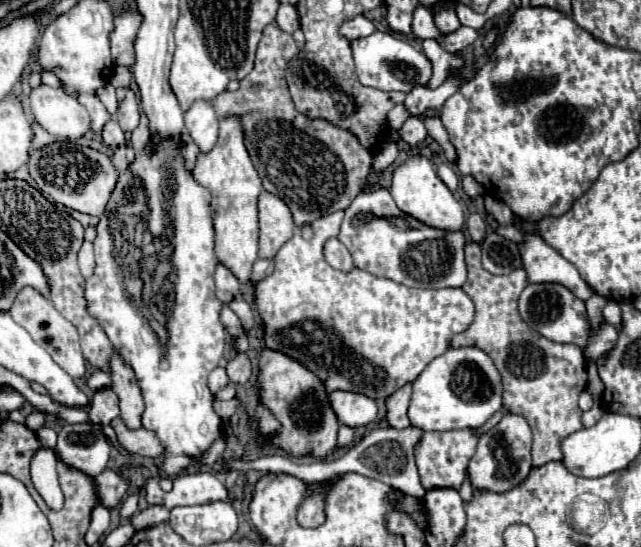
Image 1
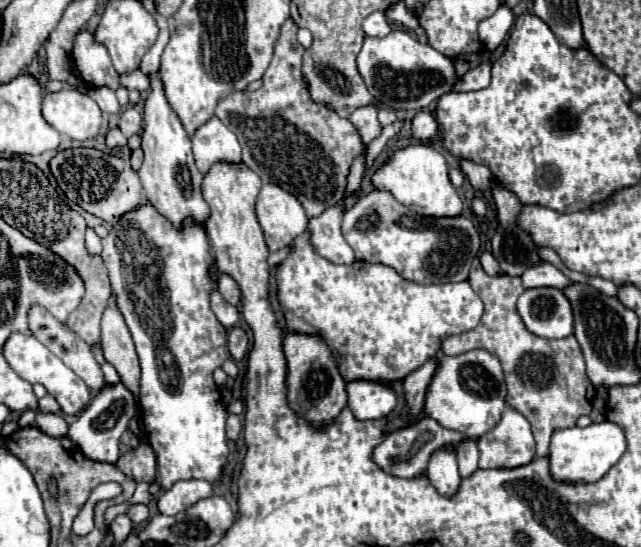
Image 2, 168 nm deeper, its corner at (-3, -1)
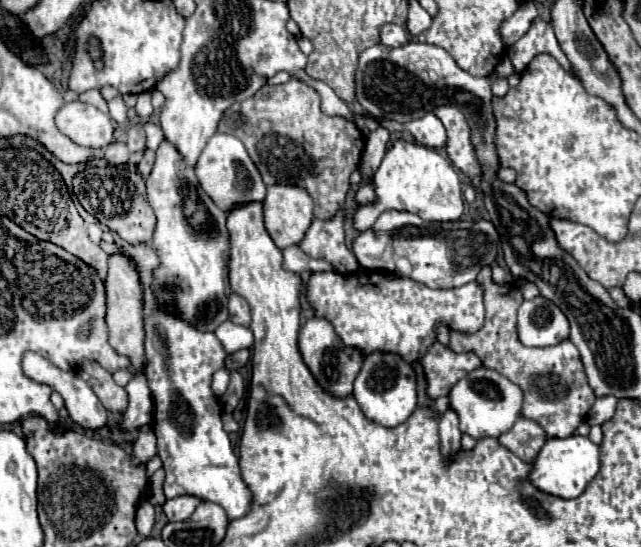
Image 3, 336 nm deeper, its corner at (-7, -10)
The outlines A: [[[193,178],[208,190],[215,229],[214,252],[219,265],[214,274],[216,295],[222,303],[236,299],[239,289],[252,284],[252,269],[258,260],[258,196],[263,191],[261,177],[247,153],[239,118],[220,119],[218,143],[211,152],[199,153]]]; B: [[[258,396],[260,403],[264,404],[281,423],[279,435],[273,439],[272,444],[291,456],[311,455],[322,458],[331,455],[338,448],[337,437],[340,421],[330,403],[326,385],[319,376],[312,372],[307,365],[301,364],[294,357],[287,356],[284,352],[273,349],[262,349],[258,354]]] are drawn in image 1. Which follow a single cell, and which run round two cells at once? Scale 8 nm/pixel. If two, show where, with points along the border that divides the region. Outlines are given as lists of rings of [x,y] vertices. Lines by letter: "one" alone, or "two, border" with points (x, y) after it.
A: two, border (219, 263), (226, 266), (244, 286)
B: one

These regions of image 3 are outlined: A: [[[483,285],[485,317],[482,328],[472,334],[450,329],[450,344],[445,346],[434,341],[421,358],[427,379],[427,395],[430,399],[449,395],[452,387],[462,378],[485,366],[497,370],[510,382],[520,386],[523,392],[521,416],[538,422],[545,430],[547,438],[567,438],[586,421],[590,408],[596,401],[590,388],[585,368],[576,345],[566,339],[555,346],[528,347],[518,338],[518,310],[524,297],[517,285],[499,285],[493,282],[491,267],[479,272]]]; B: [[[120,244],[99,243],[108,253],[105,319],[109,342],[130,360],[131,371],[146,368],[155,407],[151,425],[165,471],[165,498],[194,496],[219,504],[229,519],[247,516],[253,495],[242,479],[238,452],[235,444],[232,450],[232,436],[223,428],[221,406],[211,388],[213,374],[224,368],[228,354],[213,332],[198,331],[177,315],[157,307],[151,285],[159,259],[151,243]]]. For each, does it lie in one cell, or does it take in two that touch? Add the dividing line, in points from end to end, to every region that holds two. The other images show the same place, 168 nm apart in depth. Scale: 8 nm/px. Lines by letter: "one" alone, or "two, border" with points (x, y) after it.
A: two, border (448, 347), (458, 352), (471, 351), (483, 364)
B: two, border (108, 255), (114, 250), (122, 251), (132, 260), (140, 274), (144, 303), (144, 365)

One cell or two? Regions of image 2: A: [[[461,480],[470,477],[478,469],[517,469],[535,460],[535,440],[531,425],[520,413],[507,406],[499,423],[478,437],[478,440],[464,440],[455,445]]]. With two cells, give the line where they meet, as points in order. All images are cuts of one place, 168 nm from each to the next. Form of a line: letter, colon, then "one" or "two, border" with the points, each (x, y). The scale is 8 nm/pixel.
A: two, border (477, 440), (478, 454), (479, 468)

